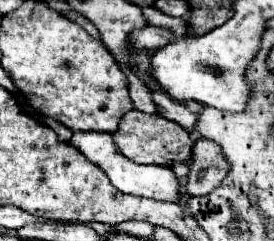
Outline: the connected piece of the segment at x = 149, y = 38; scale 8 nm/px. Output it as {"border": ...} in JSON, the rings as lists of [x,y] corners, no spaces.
{"border":[[[146,26],[144,30],[134,30],[130,34],[134,38],[134,46],[136,48],[146,48],[146,50],[154,50],[154,48],[162,48],[170,42],[172,32],[166,28],[154,28],[154,26]]]}

